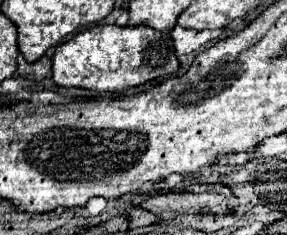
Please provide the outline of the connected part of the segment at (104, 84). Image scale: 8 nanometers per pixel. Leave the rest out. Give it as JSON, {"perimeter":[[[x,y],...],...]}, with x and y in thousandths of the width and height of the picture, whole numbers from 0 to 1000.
{"perimeter":[[[334,102],[272,136],[251,170],[195,196],[188,230],[188,349],[223,374],[307,374],[334,391],[432,391],[495,366],[523,340],[606,315],[627,272],[585,187],[585,145],[516,111],[383,111]]]}

